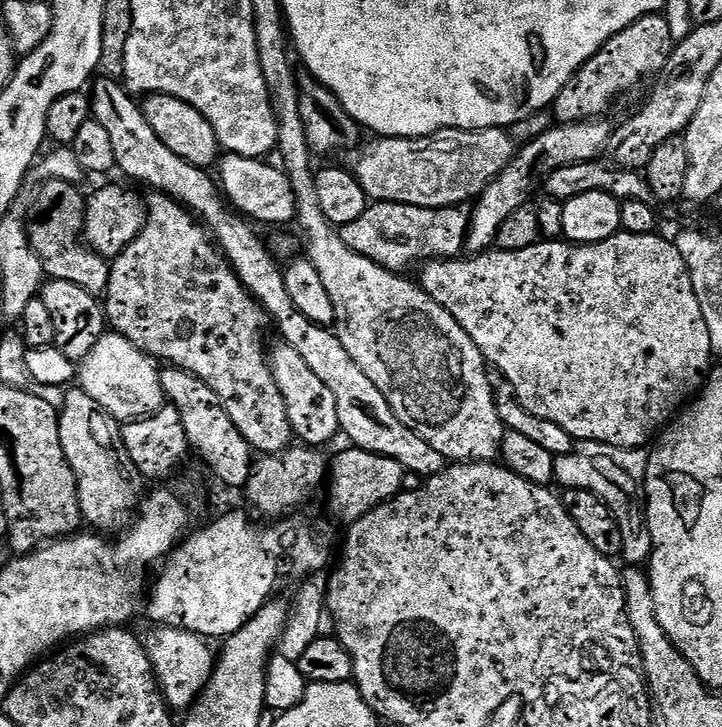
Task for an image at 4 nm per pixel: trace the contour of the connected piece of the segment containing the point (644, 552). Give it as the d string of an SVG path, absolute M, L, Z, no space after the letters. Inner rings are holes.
M596 441L581 443L565 455L557 456L555 462L555 481L563 489L590 490L610 506L622 531L621 559L630 564L647 563L652 554L653 538L648 530L644 490L647 469L648 455L643 449L614 447Z

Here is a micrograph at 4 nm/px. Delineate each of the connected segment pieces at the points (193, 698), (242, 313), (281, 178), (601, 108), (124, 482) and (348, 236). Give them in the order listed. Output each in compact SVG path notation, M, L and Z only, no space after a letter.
M160 626L155 631L152 637L147 637L146 647L160 693L163 694L169 709L187 710L196 703L198 694L203 692L208 679L212 677L214 648L212 652L208 645L211 643L205 637L181 628Z
M153 191L151 195L152 197L147 197L146 200L144 229L138 234L138 238L134 238L134 242L130 242L130 246L126 246L126 250L121 256L117 256L111 261L108 269L108 291L103 297L102 307L111 331L126 337L130 342L134 342L134 346L138 346L153 360L163 362L165 365L174 368L181 368L198 378L202 378L202 382L206 382L206 386L210 386L210 390L214 390L214 394L218 394L218 398L222 398L226 414L230 414L230 418L234 422L234 426L238 426L242 438L246 438L248 445L257 453L275 454L286 451L293 443L294 435L290 418L286 414L286 402L274 382L270 356L266 348L264 352L264 331L270 328L268 313L242 286L242 282L236 277L236 271L228 265L223 252L214 243L209 229L177 200L172 200L164 193L157 191Z
M225 155L218 164L218 169L220 168L219 187L227 203L249 221L257 225L288 223L291 225L296 219L296 199L288 176L284 173L283 167L276 165L275 168L272 164L264 163L268 162L250 156Z
M663 14L638 18L626 30L614 34L574 73L570 82L552 101L551 111L556 111L560 124L577 124L583 120L594 120L605 115L604 112L623 92L636 88L647 76L655 72L663 73L668 68L668 59L674 47Z
M79 386L65 391L58 415L63 453L78 486L81 519L100 532L126 524L132 516L130 509L133 511L141 503L144 484L140 472L126 454L121 423L99 408L94 398Z
M381 200L369 203L362 218L339 225L338 231L342 242L355 248L358 254L370 258L386 270L403 273L408 270L404 268L415 269L429 260L459 257L465 251L464 243L471 217L471 211L462 204L449 208L423 208Z

